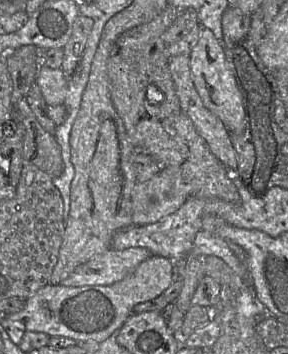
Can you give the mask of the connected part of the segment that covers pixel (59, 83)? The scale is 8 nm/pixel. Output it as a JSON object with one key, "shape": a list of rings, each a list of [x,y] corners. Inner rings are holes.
{"shape":[[[40,64],[35,83],[47,106],[63,104],[68,90],[68,79],[62,68],[52,69]]]}

